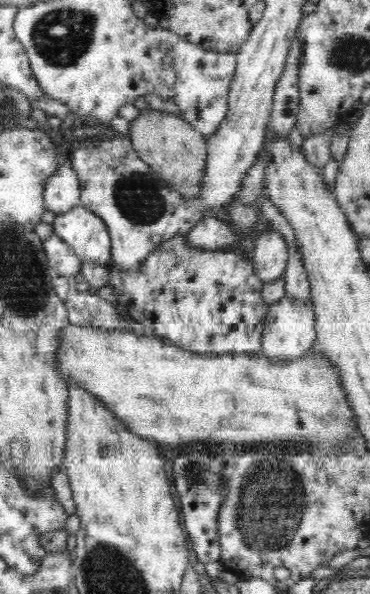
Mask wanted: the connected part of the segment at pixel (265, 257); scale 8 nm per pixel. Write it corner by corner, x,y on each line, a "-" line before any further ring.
271,230
263,232
254,240
251,261
264,284
283,278
288,262
283,238

